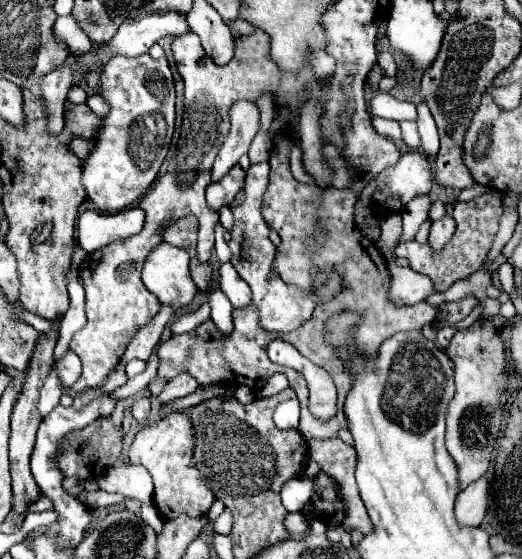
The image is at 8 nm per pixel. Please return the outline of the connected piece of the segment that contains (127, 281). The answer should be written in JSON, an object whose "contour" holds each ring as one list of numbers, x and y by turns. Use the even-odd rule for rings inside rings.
{"contour":[[256,29,252,35,238,37,234,59,220,67,210,57,206,57,198,35,190,33,174,39,174,61,178,73,186,83,184,121,178,141,178,153,170,159,168,171,156,181,154,189,150,189,140,203,140,207,146,211,144,229,124,243,104,247,98,253,98,261,92,271,92,285,84,285,88,323,80,331,76,331,70,341,70,349,78,353,84,367,80,379,72,385,74,393,82,393,100,385,104,377,118,365,136,331,160,311,160,303,150,303,150,293,146,291,140,275,148,251,164,243,166,227,176,223,180,217,194,215,200,223,198,259,210,259,214,249,214,227,218,223,218,213,212,211,206,203,206,187,212,183,212,163,218,149,222,147,222,141,228,135,228,109,232,107,232,103,238,99,256,101,266,91,270,91,272,95,276,95,278,91,280,69,268,55,268,43,268,33,260,29]]}

